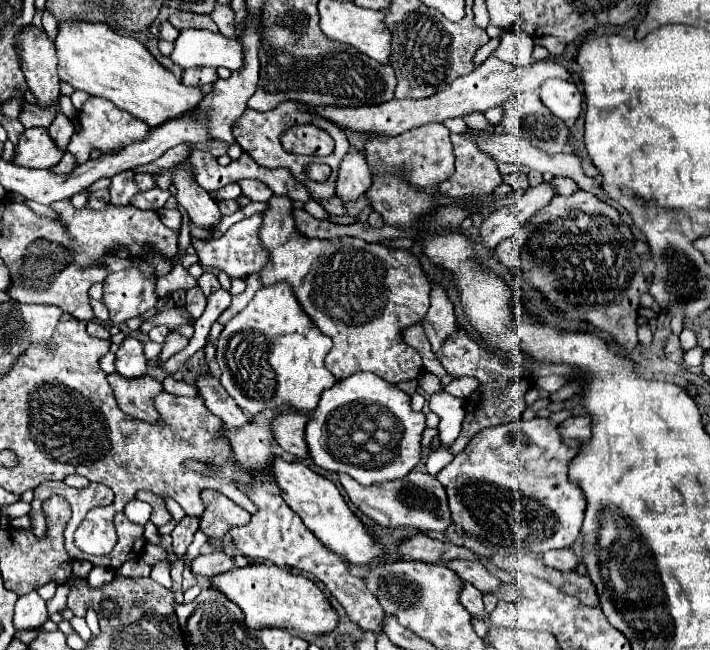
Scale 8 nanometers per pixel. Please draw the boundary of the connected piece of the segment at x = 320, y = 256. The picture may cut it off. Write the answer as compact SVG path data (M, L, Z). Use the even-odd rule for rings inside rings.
M271 196L267 200L259 238L269 252L269 262L259 272L261 284L287 282L293 288L303 312L333 340L325 366L337 380L361 370L373 372L391 384L419 378L423 372L421 356L403 342L401 332L425 318L431 288L419 260L409 250L393 250L351 236L333 240L307 238L295 228L293 200L289 196Z

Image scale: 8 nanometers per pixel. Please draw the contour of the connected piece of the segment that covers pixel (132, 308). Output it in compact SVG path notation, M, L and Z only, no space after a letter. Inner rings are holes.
M137 266L121 272L107 274L103 280L103 304L115 324L123 324L127 318L141 316L145 310L157 304L155 278L143 276Z

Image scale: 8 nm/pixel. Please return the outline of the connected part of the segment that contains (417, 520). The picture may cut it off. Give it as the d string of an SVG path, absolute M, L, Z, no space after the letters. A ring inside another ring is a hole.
M409 472L401 480L393 480L387 484L375 484L375 486L361 486L347 474L339 474L339 480L349 496L349 500L369 518L383 526L409 526L415 530L435 530L445 532L447 526L453 522L451 512L447 506L447 494L441 482L427 472Z

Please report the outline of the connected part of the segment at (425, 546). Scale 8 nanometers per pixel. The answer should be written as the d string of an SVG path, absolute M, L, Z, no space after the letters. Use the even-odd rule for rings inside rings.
M415 534L413 538L407 538L403 542L399 542L397 552L405 558L413 558L413 560L423 560L423 562L433 562L433 564L441 564L445 558L469 558L469 560L479 560L479 556L471 550L467 550L465 546L457 546L457 544L443 544L439 540L431 540L423 534Z

